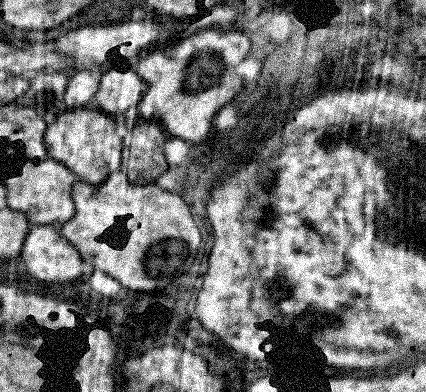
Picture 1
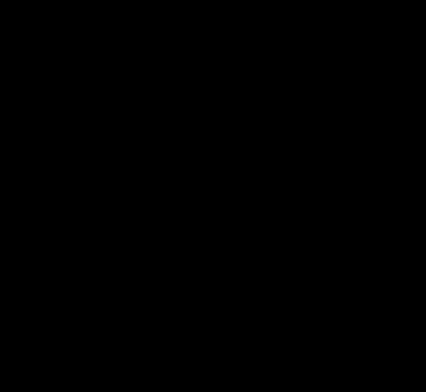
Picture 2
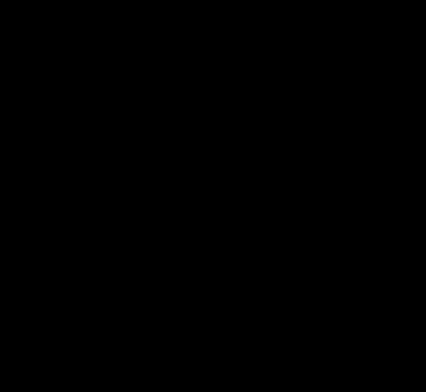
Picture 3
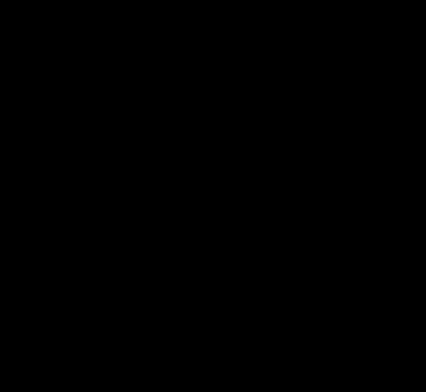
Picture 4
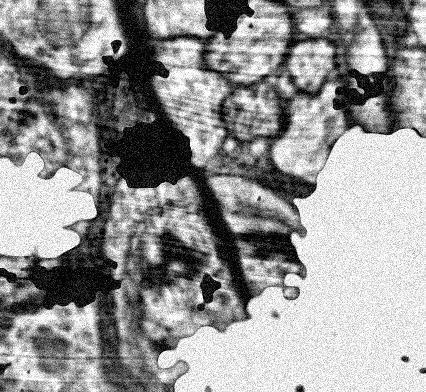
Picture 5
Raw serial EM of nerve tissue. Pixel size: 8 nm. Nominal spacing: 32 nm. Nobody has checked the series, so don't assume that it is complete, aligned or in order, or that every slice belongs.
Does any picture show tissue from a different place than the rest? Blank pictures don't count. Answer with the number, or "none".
none

